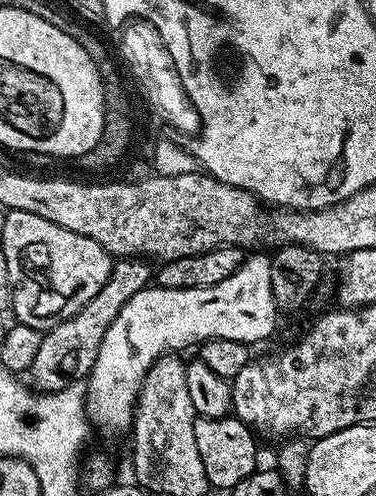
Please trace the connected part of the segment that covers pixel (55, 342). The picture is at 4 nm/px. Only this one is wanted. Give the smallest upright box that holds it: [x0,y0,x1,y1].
[30,257,154,393]

